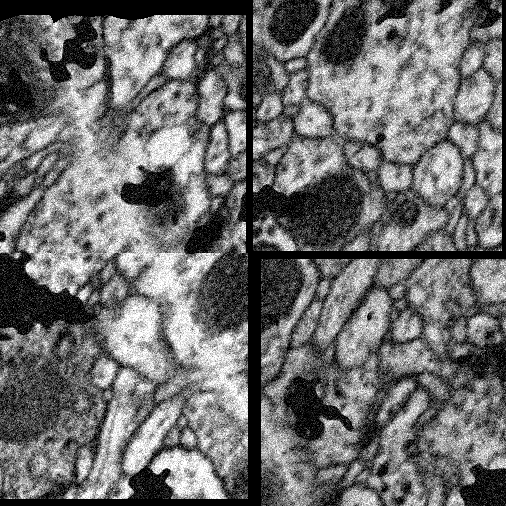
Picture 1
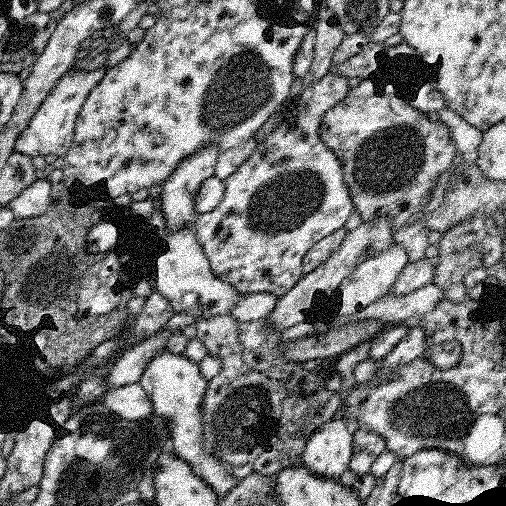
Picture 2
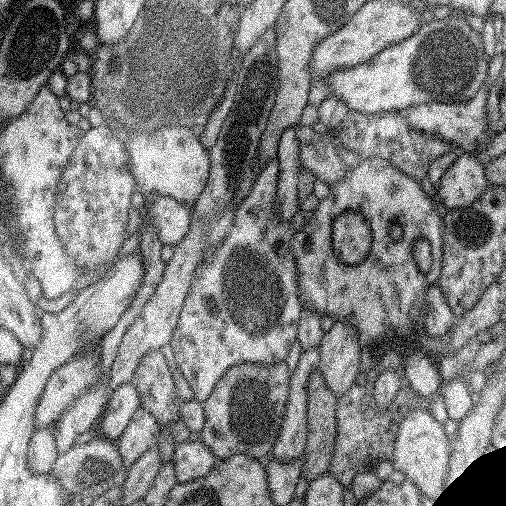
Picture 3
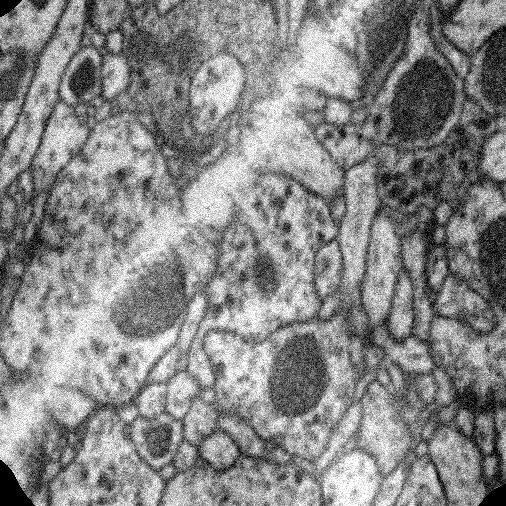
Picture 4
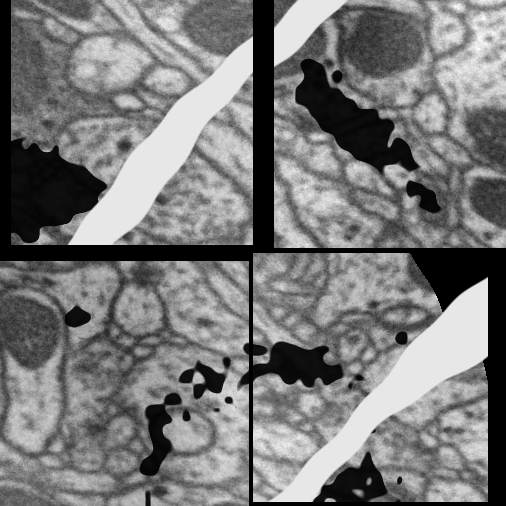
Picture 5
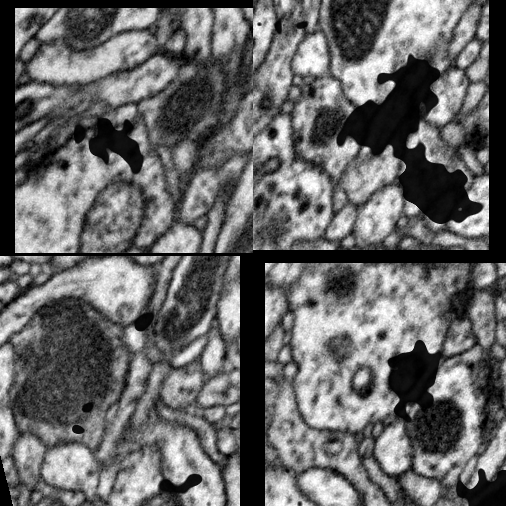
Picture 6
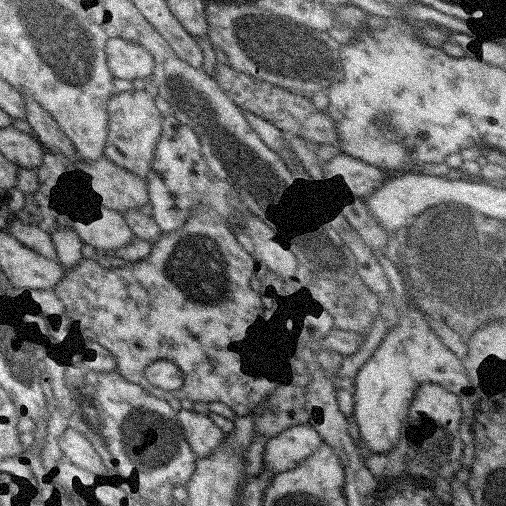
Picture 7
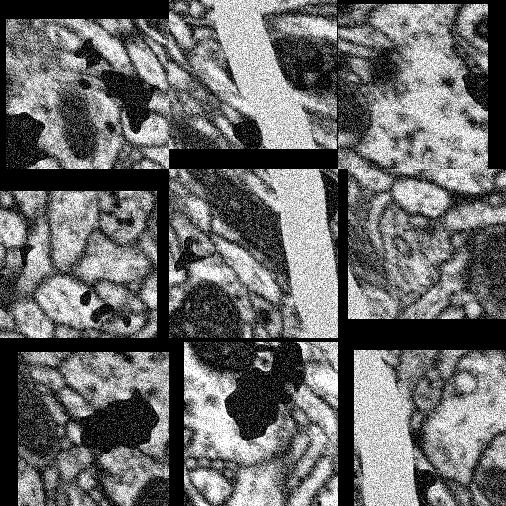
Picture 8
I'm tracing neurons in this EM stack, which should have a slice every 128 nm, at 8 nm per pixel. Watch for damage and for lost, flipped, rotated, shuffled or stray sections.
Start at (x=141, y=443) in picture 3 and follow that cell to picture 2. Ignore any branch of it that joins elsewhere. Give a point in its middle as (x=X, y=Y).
(x=329, y=35)

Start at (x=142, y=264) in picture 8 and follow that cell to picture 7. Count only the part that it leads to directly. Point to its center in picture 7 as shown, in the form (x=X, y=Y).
(x=101, y=182)

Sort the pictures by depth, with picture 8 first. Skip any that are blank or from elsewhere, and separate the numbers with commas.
8, 7, 6, 3, 5, 1, 2, 4

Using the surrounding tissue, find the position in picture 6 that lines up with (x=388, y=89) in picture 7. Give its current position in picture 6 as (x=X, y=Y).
(x=103, y=180)

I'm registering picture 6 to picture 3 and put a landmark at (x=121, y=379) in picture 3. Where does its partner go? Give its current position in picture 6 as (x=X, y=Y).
(x=243, y=94)

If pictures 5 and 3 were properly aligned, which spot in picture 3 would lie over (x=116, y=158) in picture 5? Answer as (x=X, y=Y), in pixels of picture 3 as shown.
(x=95, y=187)

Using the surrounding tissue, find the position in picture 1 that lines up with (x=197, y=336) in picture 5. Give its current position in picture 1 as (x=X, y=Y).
(x=384, y=450)

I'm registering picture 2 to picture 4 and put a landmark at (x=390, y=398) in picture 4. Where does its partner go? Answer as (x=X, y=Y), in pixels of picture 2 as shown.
(x=461, y=234)

